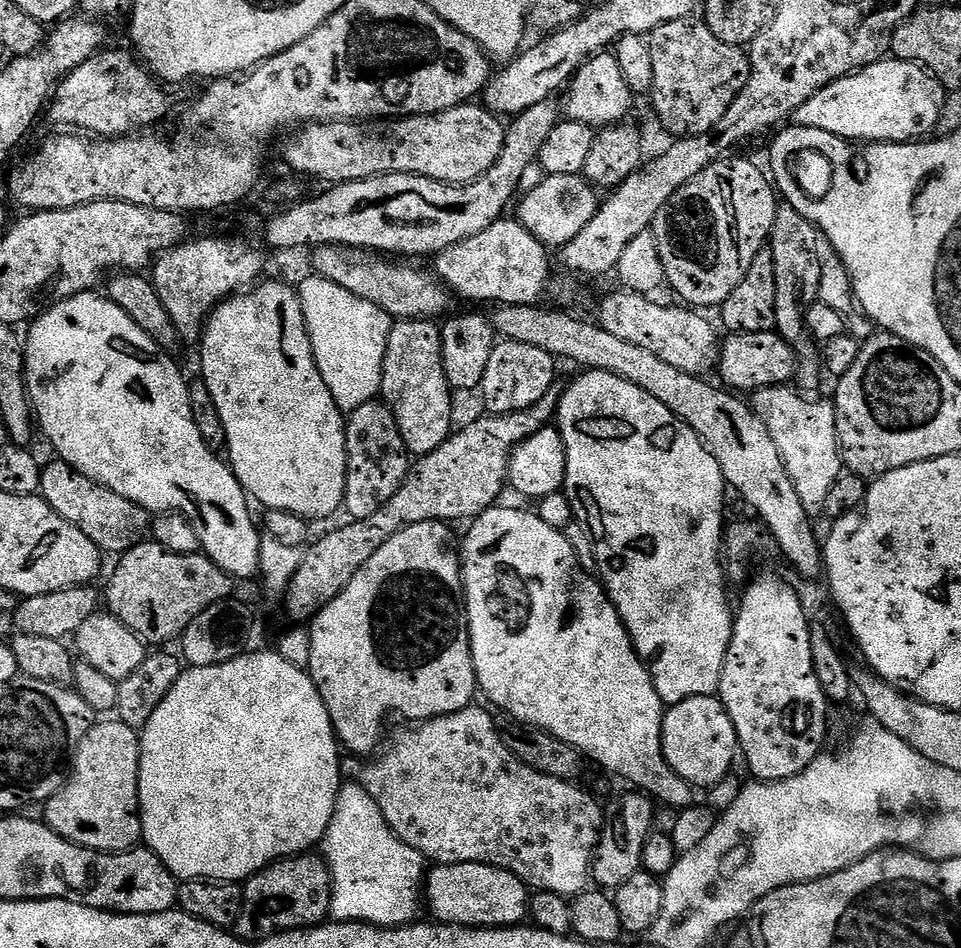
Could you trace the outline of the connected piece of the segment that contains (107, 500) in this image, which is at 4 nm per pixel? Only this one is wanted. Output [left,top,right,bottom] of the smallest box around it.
[39,458,150,553]

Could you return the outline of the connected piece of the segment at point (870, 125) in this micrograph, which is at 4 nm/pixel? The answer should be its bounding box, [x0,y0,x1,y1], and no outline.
[794,58,938,144]

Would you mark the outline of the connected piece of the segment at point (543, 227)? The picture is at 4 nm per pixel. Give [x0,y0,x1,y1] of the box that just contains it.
[518,172,598,246]

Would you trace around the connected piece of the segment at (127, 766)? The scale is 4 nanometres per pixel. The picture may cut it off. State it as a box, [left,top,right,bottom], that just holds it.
[42,718,140,852]

